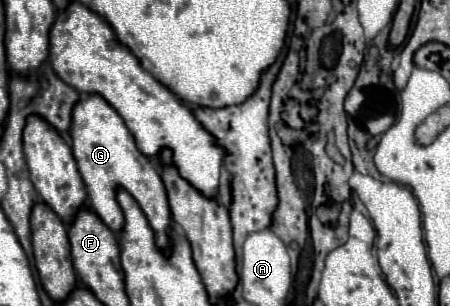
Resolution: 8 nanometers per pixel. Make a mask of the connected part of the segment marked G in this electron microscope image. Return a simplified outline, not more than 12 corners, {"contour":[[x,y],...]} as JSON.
{"contour":[[100,95],[72,109],[72,153],[92,211],[118,233],[126,189],[168,251],[154,161]]}

